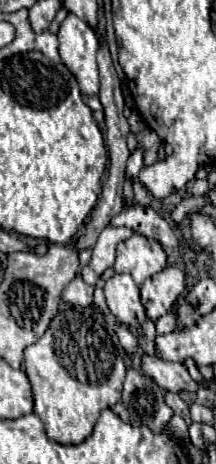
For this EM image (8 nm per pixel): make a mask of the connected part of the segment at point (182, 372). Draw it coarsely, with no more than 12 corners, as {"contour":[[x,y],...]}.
{"contour":[[143,356],[143,370],[167,392],[197,392],[179,362]]}

